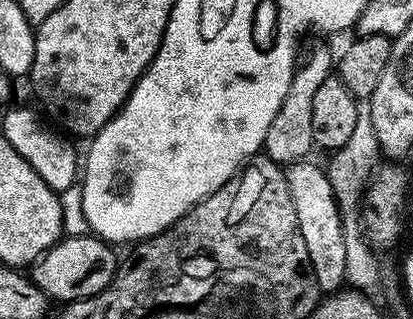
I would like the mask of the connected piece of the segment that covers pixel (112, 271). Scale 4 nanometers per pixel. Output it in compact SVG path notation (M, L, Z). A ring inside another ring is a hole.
M86 234L79 237L66 235L57 241L40 260L36 261L31 268L31 279L50 301L57 302L74 302L74 301L92 301L93 296L97 296L109 283L113 280L113 275L118 275L119 264L117 268L117 260L113 257L114 249L110 247L106 241L92 235Z

